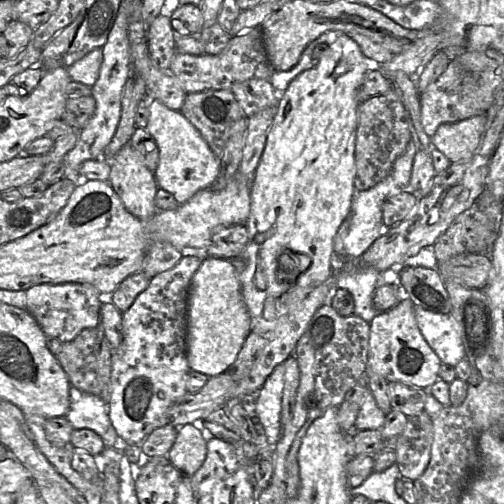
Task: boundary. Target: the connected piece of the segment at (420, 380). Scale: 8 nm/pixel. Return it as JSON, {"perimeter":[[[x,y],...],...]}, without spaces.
{"perimeter":[[[407,298],[386,312],[380,312],[370,322],[370,338],[366,380],[368,373],[385,378],[388,383],[401,382],[422,389],[439,379],[441,361],[422,336],[416,318],[415,305]]]}

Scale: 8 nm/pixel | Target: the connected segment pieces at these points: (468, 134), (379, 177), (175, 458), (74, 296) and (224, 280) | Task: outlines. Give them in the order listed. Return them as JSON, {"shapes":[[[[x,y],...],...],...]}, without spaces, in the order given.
{"shapes":[[[[486,115],[442,124],[431,137],[432,147],[443,153],[451,163],[469,160],[480,145],[485,124]]],[[[395,89],[361,102],[358,106],[355,147],[354,187],[356,192],[366,191],[385,179],[410,141],[411,133],[406,110]]],[[[199,424],[181,426],[167,457],[178,470],[190,477],[205,461],[208,439]]],[[[42,283],[26,291],[25,309],[33,316],[46,337],[56,338],[61,344],[72,340],[84,329],[97,328],[100,323],[101,293],[91,284]]],[[[210,256],[202,259],[191,279],[187,298],[186,356],[190,370],[209,378],[226,372],[250,332],[251,318],[234,261]]]]}

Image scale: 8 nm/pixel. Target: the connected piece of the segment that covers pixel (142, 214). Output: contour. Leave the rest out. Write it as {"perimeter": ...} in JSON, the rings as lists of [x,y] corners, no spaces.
{"perimeter":[[[130,144],[125,145],[112,159],[108,183],[126,210],[140,220],[157,213],[155,197],[159,189],[142,158]]]}

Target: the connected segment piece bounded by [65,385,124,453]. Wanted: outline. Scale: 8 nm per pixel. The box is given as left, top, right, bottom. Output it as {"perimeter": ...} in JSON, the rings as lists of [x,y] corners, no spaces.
{"perimeter":[[[71,385],[70,406],[65,418],[74,429],[89,429],[97,433],[105,447],[124,453],[124,444],[118,438],[109,417],[108,404],[102,398],[81,392]]]}

